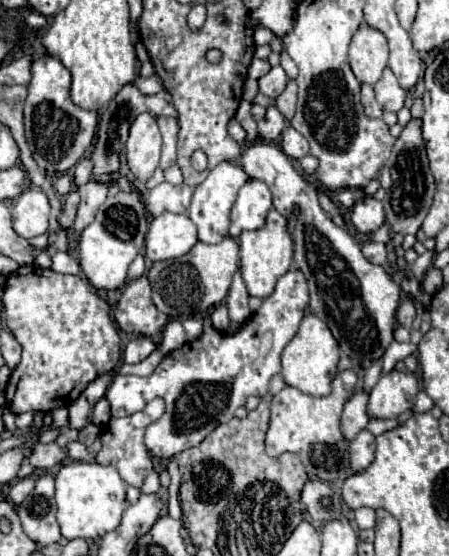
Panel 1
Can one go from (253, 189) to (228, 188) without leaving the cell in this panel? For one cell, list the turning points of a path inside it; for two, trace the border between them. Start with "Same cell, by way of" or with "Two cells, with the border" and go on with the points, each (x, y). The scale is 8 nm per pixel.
Two cells, with the border (229, 234), (232, 207), (236, 202), (240, 189), (244, 186), (244, 183), (246, 183), (246, 181), (248, 181), (249, 178)

